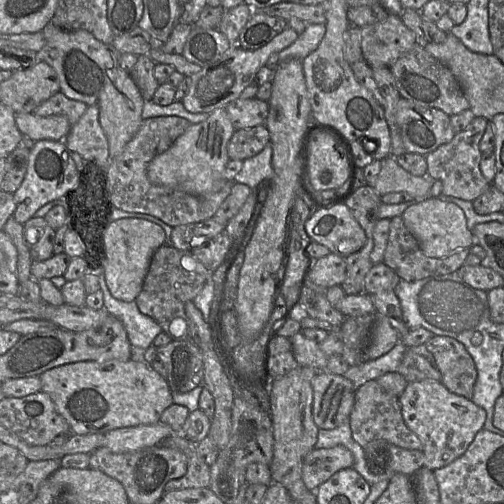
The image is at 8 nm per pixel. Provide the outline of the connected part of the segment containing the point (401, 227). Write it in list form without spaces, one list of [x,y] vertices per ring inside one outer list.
[[[396,216],[390,219],[383,263],[401,280],[412,282],[457,272],[465,265],[465,259],[469,254],[470,248],[465,248],[443,258],[426,256],[416,238],[405,227],[402,216]]]

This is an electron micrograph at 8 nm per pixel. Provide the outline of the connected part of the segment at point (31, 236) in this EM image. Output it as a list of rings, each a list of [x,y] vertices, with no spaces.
[[[32,217],[23,224],[24,239],[32,262],[40,262],[54,255],[55,230],[44,218]]]

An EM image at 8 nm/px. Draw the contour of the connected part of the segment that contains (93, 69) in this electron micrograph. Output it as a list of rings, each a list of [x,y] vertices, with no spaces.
[[[50,22],[41,30],[46,43],[39,52],[39,58],[51,66],[58,75],[60,91],[69,99],[84,102],[99,109],[99,123],[108,139],[110,159],[117,157],[125,145],[134,137],[143,121],[142,110],[144,99],[139,88],[120,66],[120,53],[115,47],[97,40],[86,30],[66,31],[57,28]]]

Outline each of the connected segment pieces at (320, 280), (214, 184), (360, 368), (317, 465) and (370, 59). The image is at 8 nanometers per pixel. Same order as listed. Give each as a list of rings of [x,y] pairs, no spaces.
[[[330,253],[320,259],[313,260],[306,277],[315,284],[326,288],[340,286],[346,277],[345,258]]]
[[[225,108],[211,112],[205,121],[191,124],[165,152],[154,157],[147,166],[148,180],[192,195],[209,195],[226,184],[224,171],[230,160],[227,145],[235,129]]]
[[[400,341],[385,355],[370,361],[351,366],[344,373],[344,377],[351,381],[355,391],[364,383],[370,380],[377,380],[379,377],[390,372],[398,372],[407,347]]]
[[[344,446],[313,449],[303,460],[302,480],[309,490],[317,488],[336,472],[352,468],[353,456]]]
[[[395,14],[361,27],[360,33],[363,59],[371,67],[391,67],[416,44],[412,31]]]

